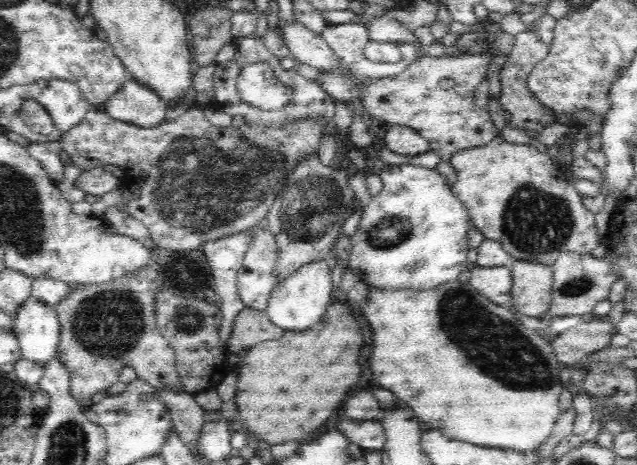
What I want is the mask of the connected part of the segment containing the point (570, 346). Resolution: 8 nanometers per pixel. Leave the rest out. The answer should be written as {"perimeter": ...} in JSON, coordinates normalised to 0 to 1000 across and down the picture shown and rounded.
{"perimeter":[[[951,684],[937,686],[926,695],[911,695],[906,703],[873,720],[862,740],[873,778],[885,791],[901,791],[915,768],[951,746],[961,720],[964,705],[959,690]]]}

